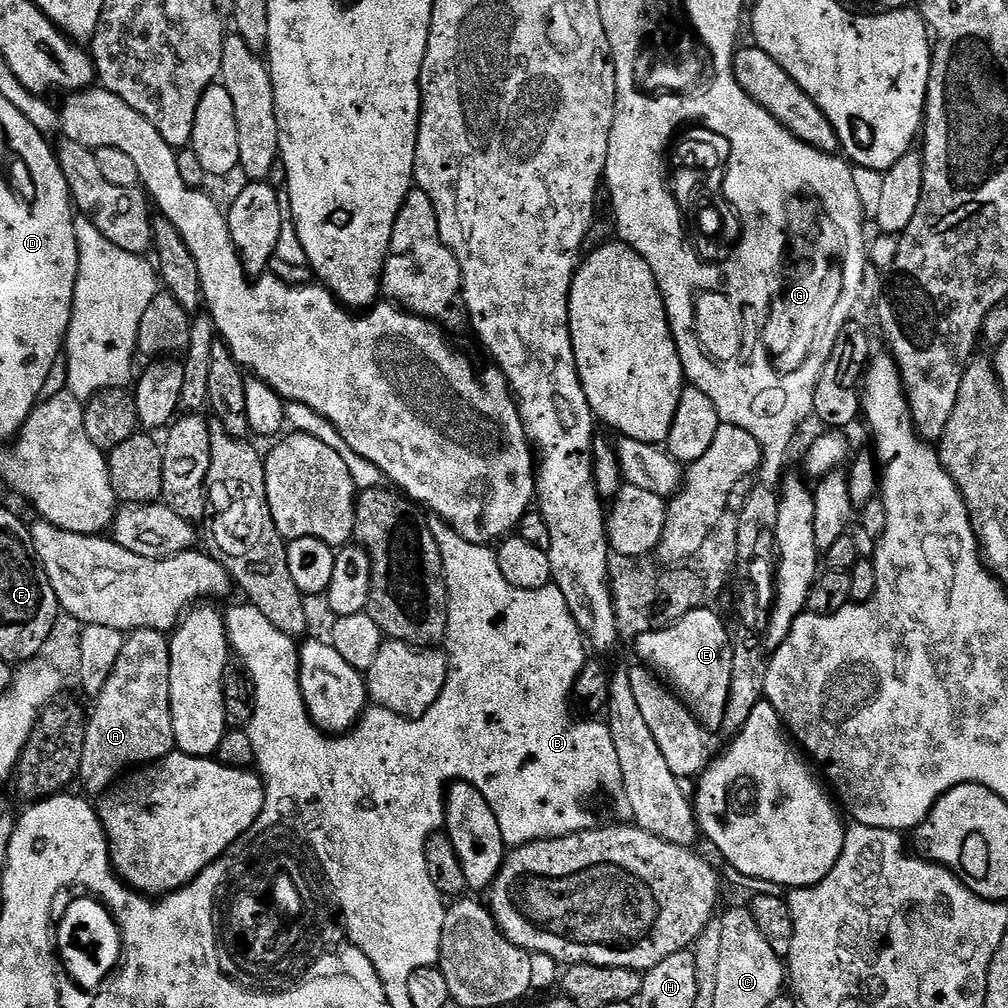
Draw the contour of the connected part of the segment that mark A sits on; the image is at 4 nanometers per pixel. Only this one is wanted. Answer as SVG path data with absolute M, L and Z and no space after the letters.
M143 628L125 635L114 670L94 698L84 732L82 766L78 784L87 795L105 795L129 768L156 763L176 748L170 710L169 637L158 630Z

